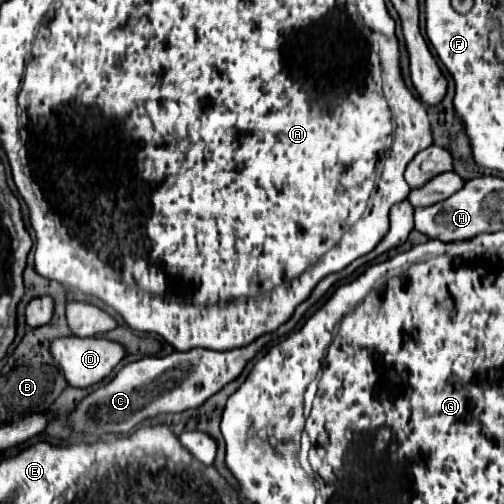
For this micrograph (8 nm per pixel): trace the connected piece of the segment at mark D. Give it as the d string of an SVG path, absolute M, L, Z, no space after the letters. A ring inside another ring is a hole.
M69 335L69 337L59 337L59 339L51 341L49 353L51 353L55 365L63 371L69 385L73 385L73 387L89 387L89 385L99 383L101 379L105 379L113 371L113 367L123 359L125 349L119 343L103 339L103 337L101 339L97 339L97 337L81 339L81 337Z

